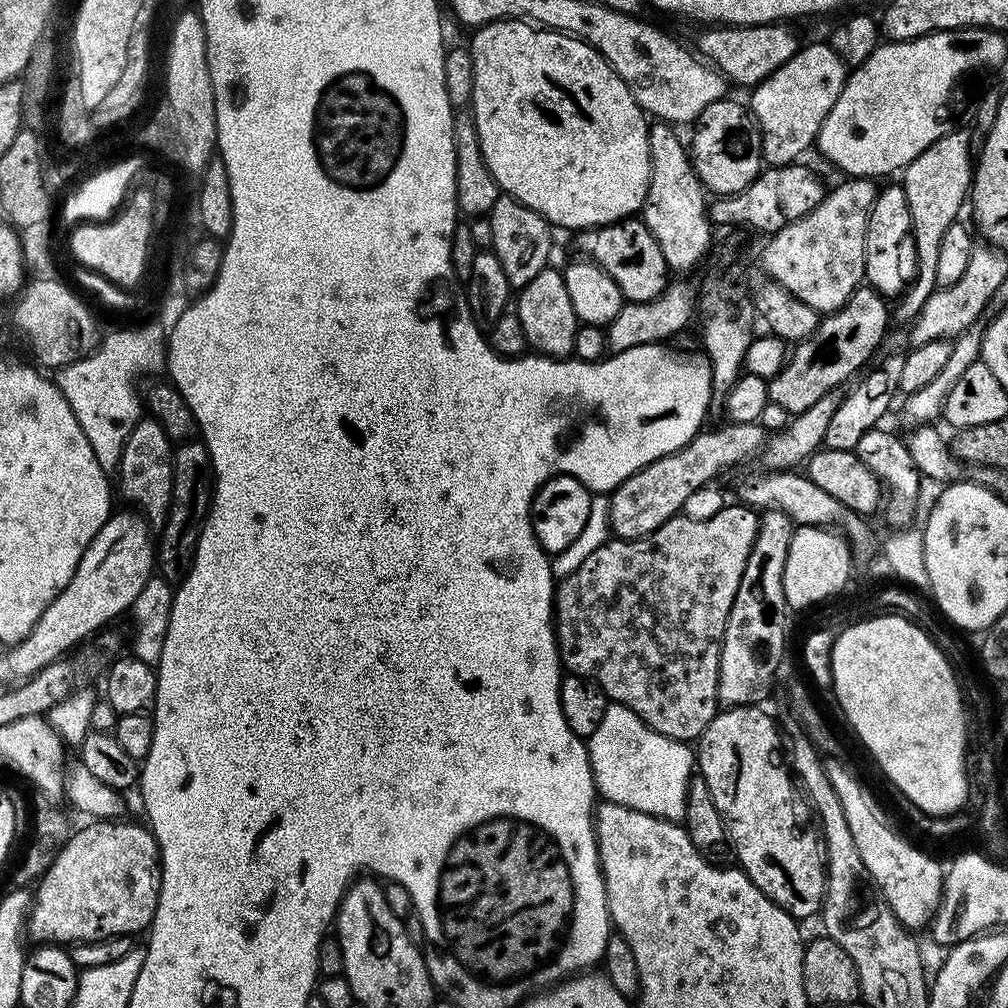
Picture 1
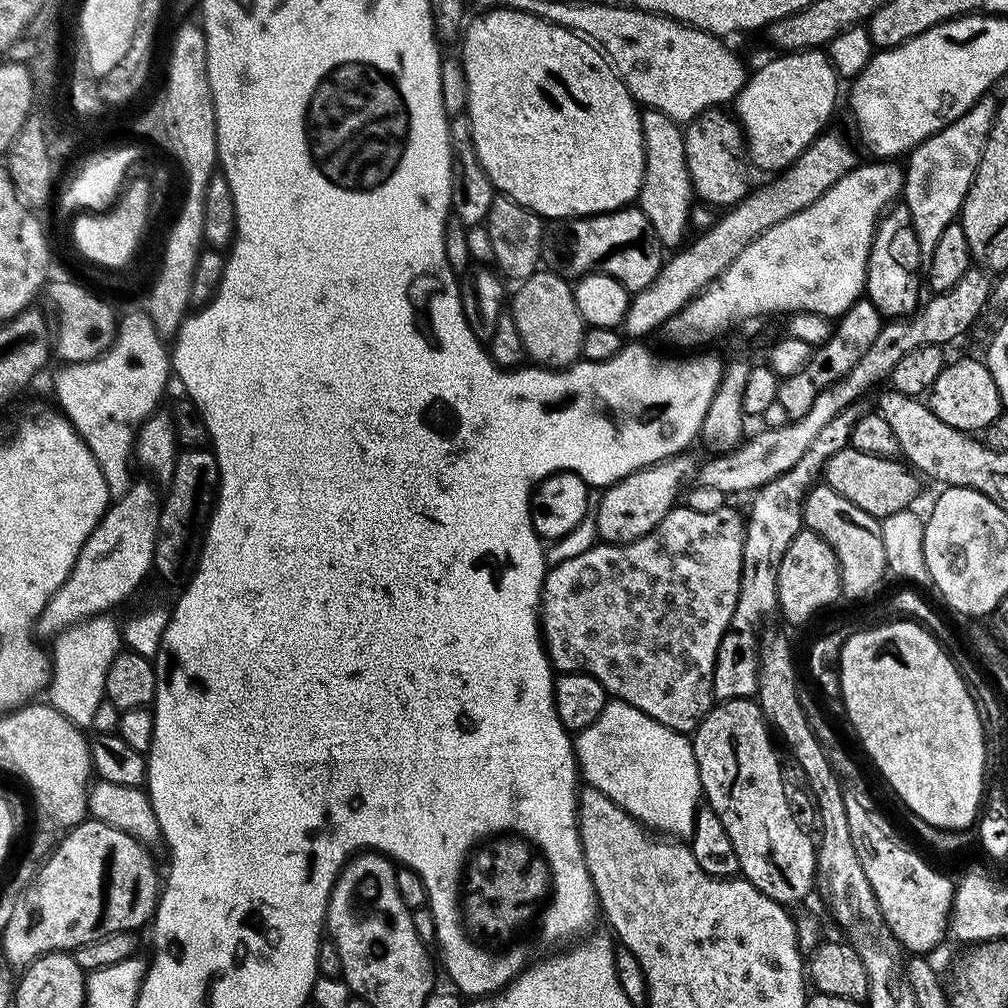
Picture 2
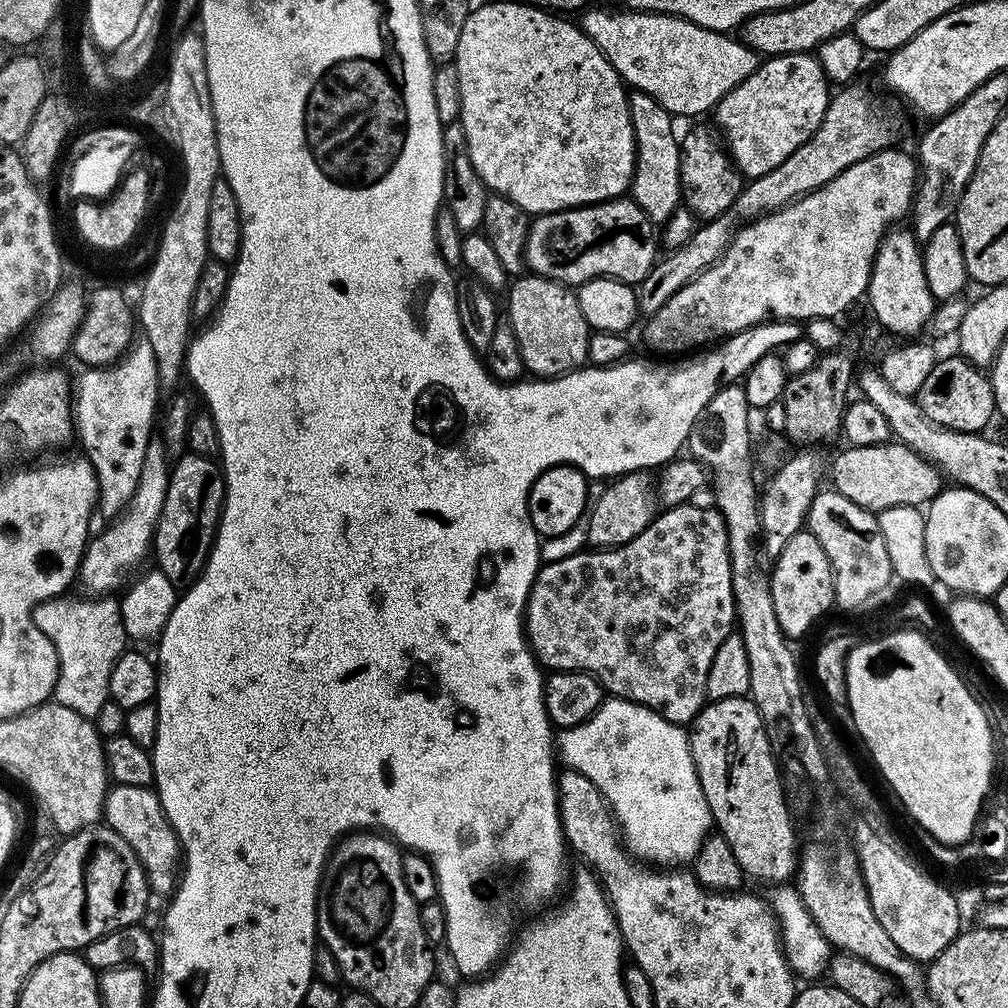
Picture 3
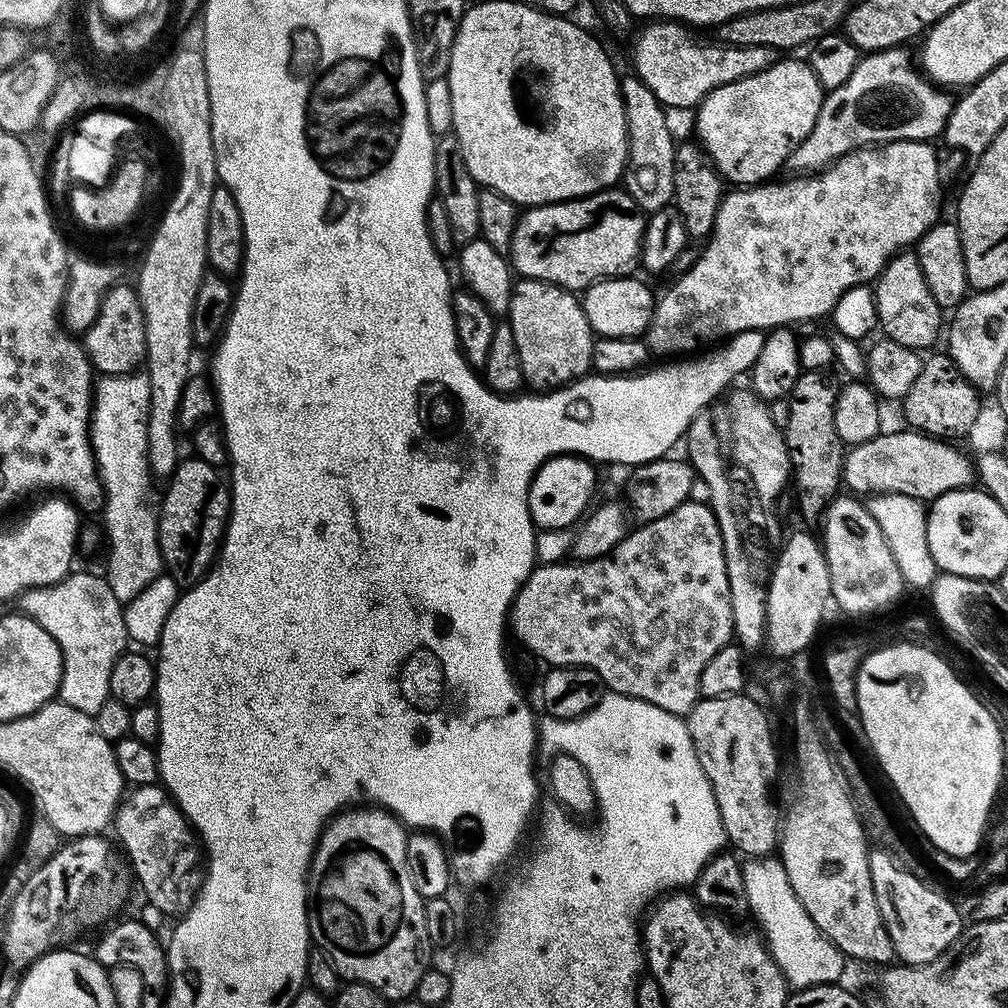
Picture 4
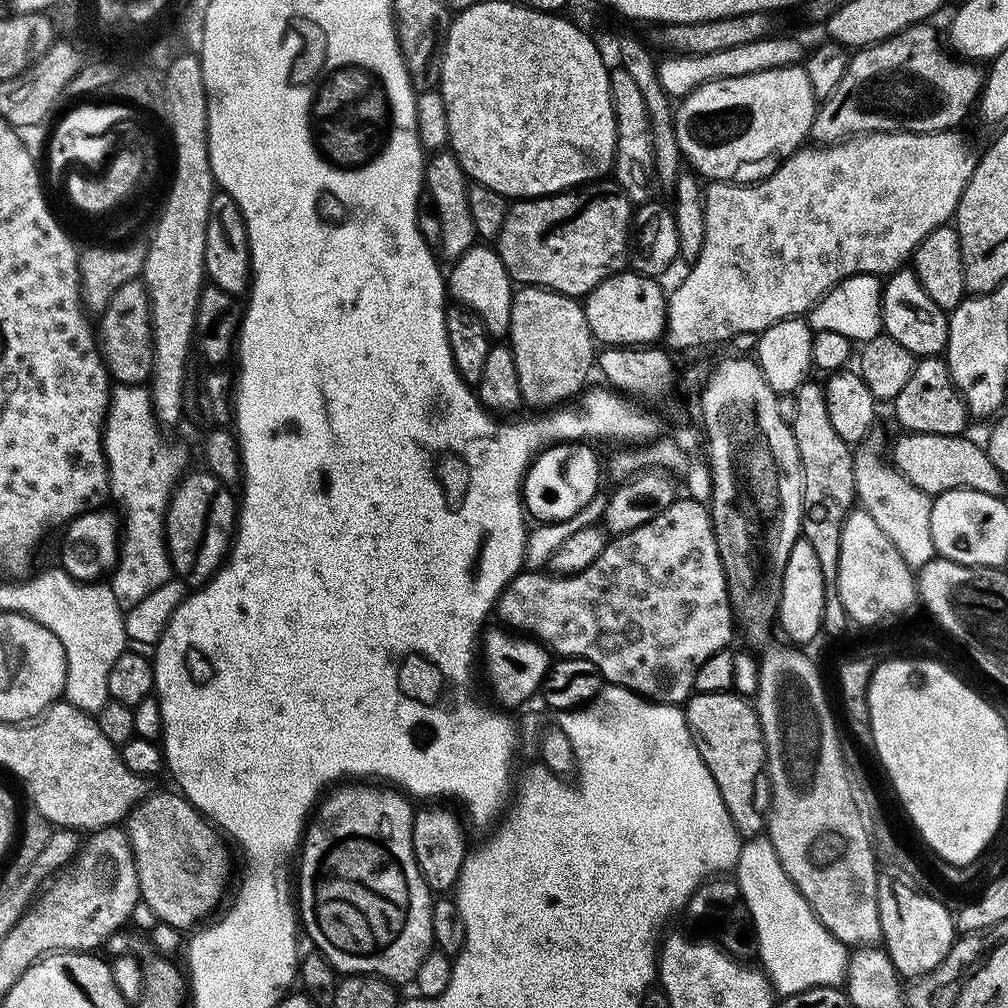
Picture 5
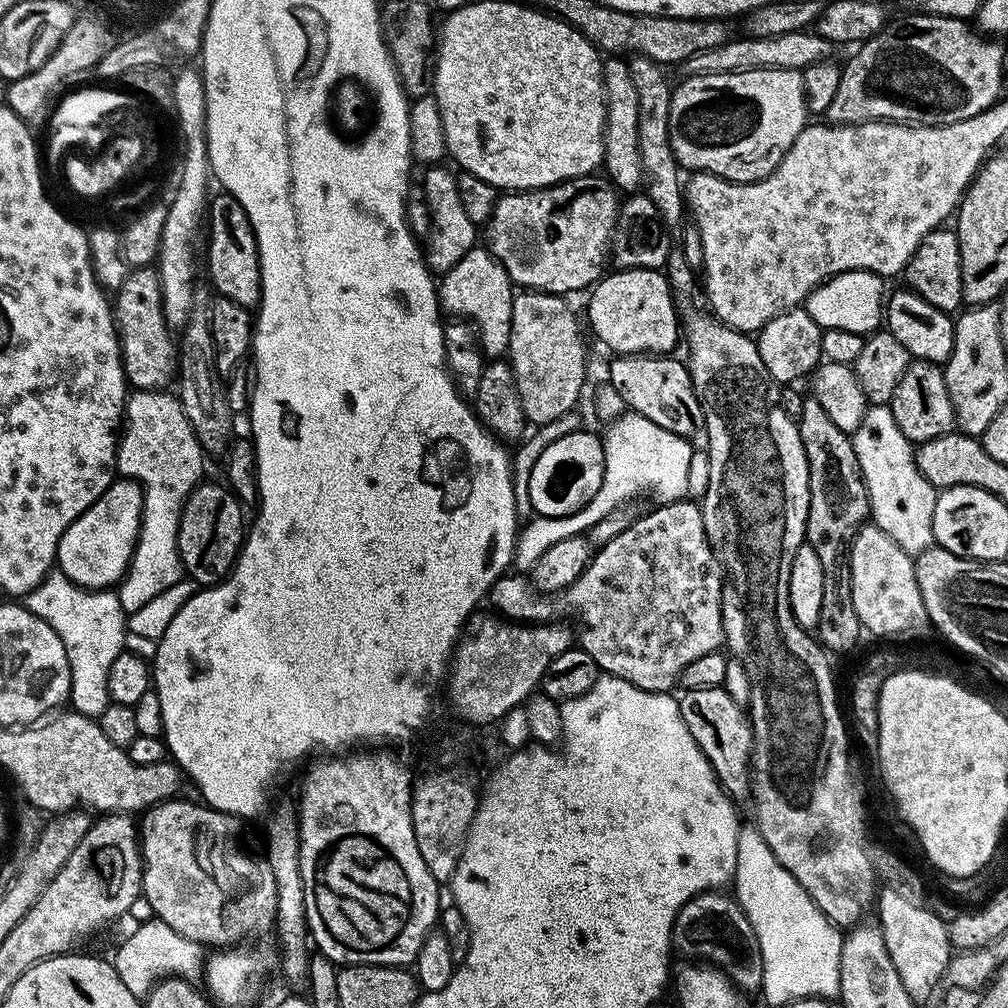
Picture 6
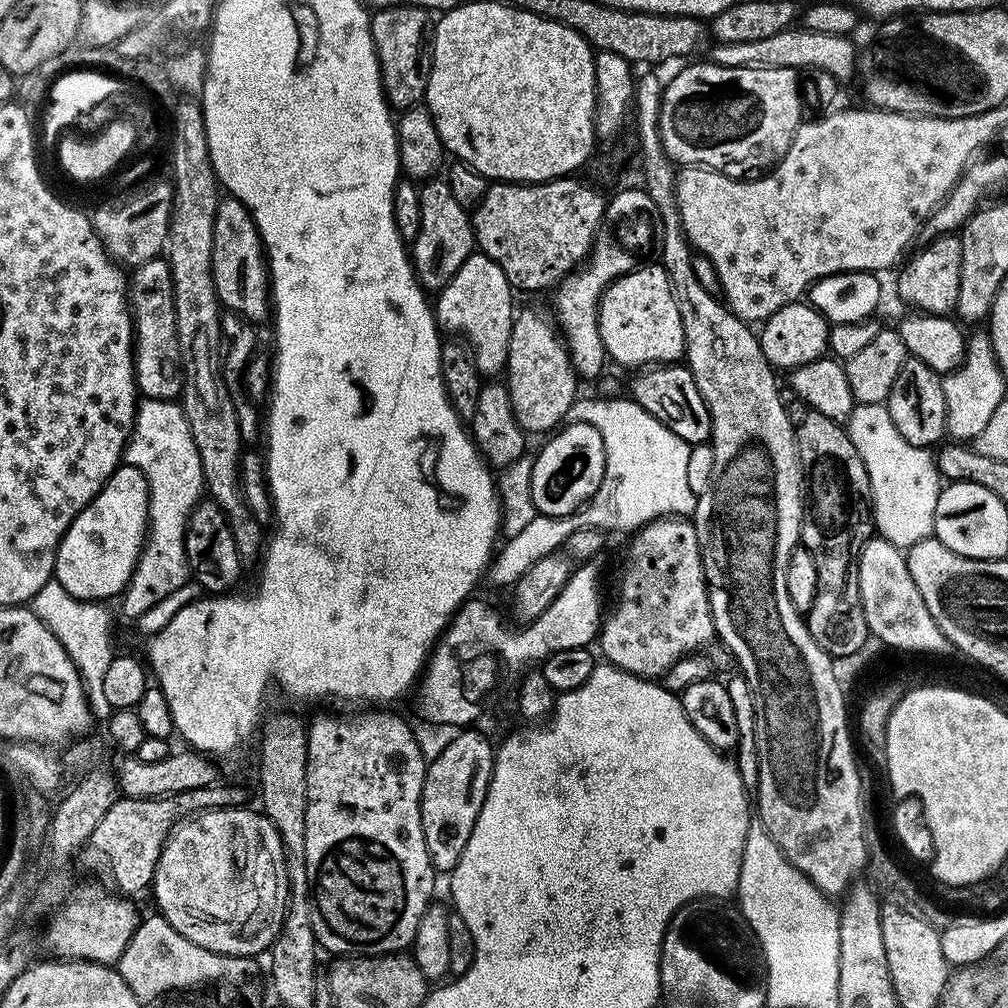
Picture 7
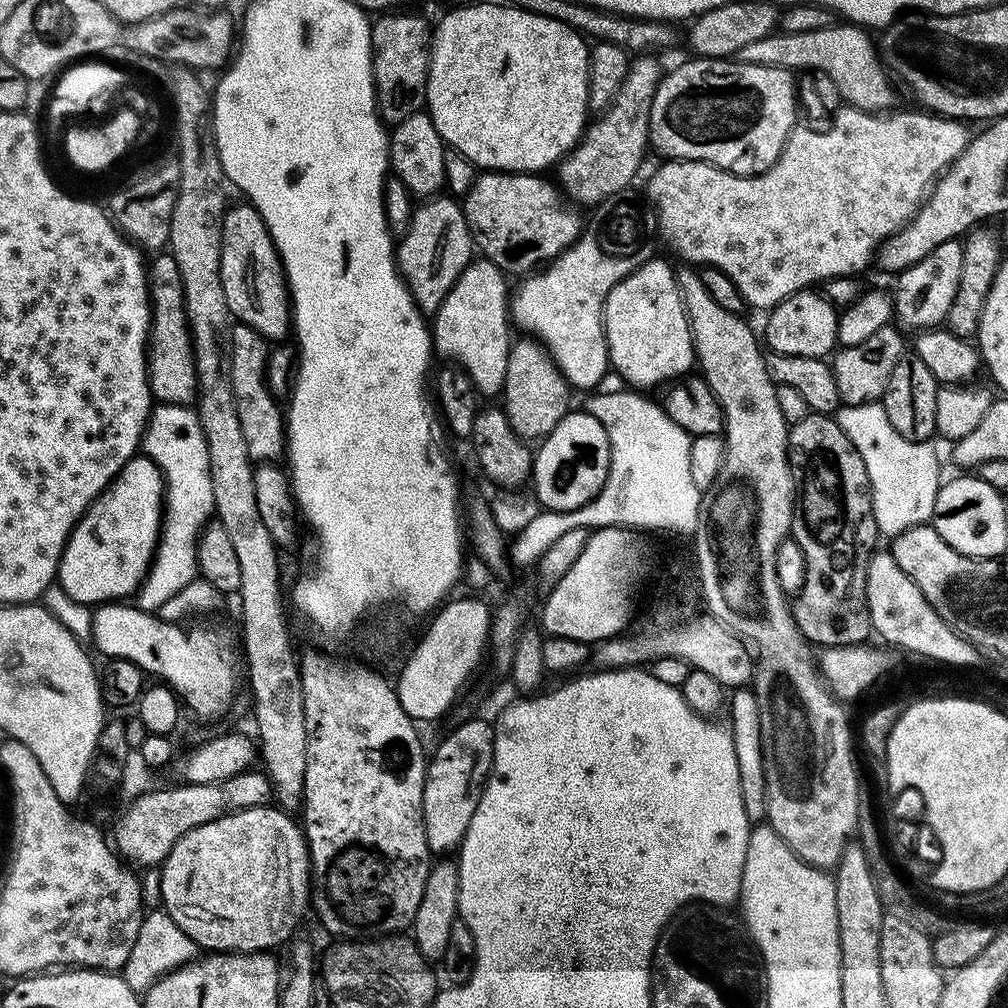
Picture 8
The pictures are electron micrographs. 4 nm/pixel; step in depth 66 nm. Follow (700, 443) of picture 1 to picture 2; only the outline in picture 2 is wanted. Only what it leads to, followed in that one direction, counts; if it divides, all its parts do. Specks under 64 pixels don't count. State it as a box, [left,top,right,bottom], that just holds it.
[594,454,694,544]

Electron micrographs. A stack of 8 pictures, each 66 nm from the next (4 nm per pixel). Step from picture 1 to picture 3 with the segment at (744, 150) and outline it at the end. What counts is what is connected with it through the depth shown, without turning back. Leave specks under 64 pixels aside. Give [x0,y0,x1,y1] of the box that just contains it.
[679,122,745,221]

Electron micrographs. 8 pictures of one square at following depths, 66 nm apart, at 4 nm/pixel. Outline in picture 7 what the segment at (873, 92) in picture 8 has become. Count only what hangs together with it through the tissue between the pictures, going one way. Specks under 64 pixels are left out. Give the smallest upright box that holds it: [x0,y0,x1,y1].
[711,26,858,82]

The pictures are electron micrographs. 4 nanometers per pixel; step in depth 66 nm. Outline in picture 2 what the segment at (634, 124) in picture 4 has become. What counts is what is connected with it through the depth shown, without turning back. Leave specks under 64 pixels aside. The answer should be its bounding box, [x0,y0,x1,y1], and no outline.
[638,108,694,246]

